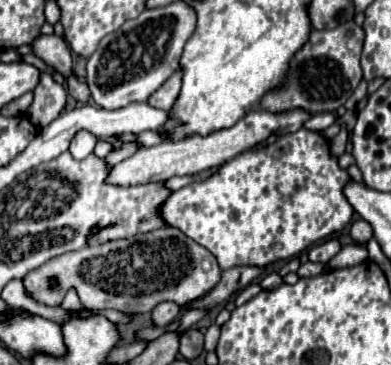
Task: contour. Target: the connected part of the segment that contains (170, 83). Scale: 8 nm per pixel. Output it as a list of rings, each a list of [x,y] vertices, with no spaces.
[[[175,71],[151,97],[149,97],[149,105],[157,107],[157,109],[171,109],[173,101],[177,99],[177,93],[181,89],[181,71]]]

